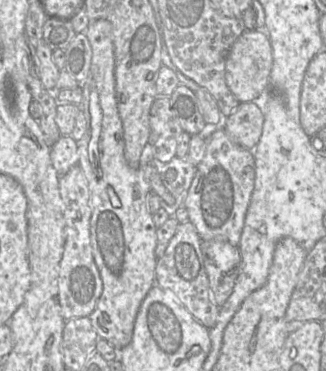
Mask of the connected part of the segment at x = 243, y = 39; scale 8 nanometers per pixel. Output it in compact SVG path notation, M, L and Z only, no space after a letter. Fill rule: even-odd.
M245 30L229 50L225 65L226 84L240 103L257 100L266 94L272 65L272 46L266 32Z

